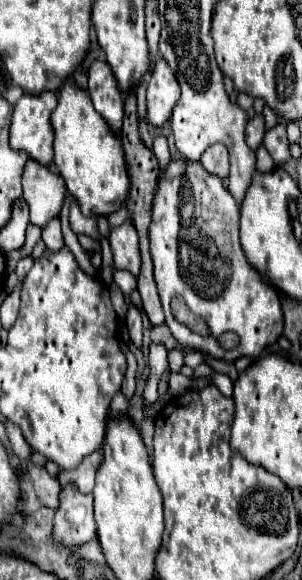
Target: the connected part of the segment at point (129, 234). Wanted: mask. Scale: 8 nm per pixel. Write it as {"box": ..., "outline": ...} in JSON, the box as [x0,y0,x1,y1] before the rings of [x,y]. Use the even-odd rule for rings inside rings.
{"box":[110,220,140,276],"outline":[[[126,220],[122,226],[112,228],[110,246],[114,254],[114,264],[118,270],[130,270],[138,276],[140,270],[140,250],[138,250],[138,234],[132,220]]]}

